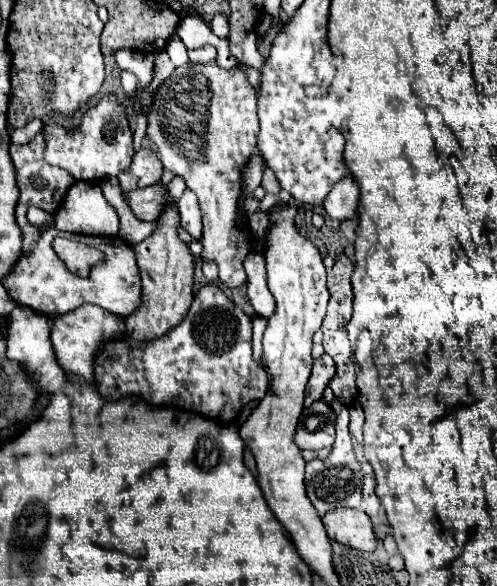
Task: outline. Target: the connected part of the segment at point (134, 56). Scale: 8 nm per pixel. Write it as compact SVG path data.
M124 50L118 54L112 54L112 58L122 70L130 70L132 74L136 74L142 86L146 86L152 80L152 70L154 70L154 56L152 54Z

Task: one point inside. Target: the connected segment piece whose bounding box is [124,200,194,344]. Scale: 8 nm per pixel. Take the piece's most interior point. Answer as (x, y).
(166, 267)

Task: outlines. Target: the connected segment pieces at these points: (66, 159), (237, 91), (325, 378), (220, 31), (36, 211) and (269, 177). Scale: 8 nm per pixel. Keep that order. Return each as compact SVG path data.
M114 94L102 96L100 102L84 114L80 128L66 130L56 122L48 122L42 128L42 134L46 142L46 148L44 148L46 162L58 168L64 168L76 180L100 182L104 176L118 176L122 170L126 170L132 164L132 158L134 158L132 130L126 120L124 106L118 104Z
M214 60L206 64L184 64L176 70L174 76L158 90L154 104L148 114L148 138L158 148L158 156L166 170L182 176L186 186L198 196L202 216L204 216L204 234L202 234L202 260L216 260L220 268L220 280L238 288L246 282L246 272L242 260L250 248L250 230L236 226L238 198L242 194L242 168L248 162L248 156L257 152L256 134L258 134L258 114L256 114L256 90L248 82L248 76L240 70L224 70Z
M324 354L322 358L314 360L314 368L312 368L312 376L308 380L308 388L306 388L306 400L304 400L304 406L310 406L312 402L320 400L328 382L332 380L336 368L334 368L334 362L328 354Z
M214 14L210 18L210 22L212 22L212 30L214 30L216 36L220 36L220 38L226 38L228 36L228 16Z
M31 206L27 211L27 219L30 224L42 229L44 225L52 222L52 215L41 208Z
M267 165L264 166L263 177L261 185L266 190L266 192L278 193L281 191L280 183L278 182L275 174L272 172Z

